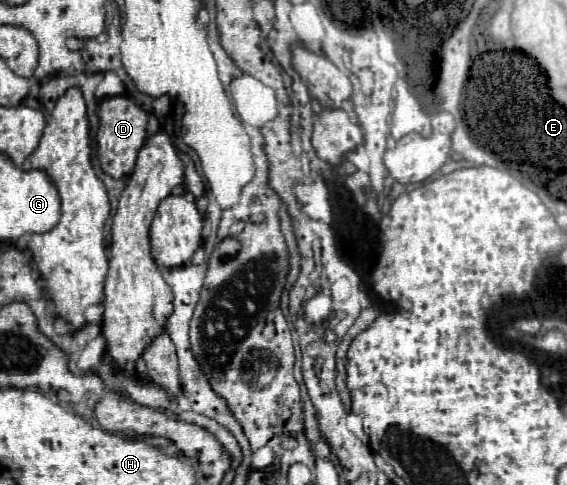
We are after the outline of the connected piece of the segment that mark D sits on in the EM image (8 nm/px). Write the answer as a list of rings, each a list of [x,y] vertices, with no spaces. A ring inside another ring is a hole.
[[[117,95],[101,101],[99,119],[101,119],[101,125],[97,131],[97,147],[99,147],[97,153],[99,153],[103,171],[115,179],[131,175],[137,153],[147,139],[147,113],[133,99]]]

